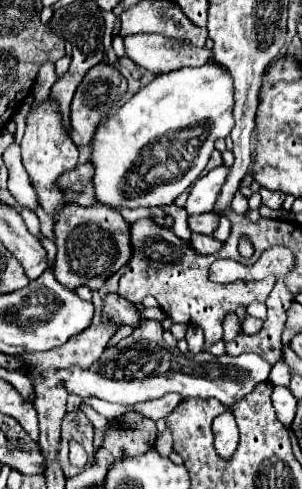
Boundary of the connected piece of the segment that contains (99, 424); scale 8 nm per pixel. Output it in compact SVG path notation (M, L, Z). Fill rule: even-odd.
M82 402L80 409L86 414L87 418L91 421L94 426L94 452L101 446L103 441L103 431L105 430L105 425L107 424L107 418L103 417L101 414L97 413L91 406Z

